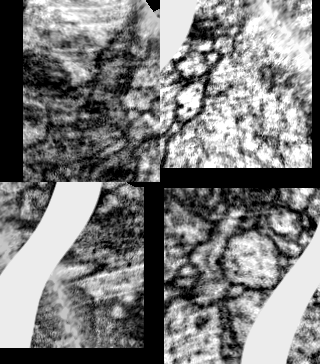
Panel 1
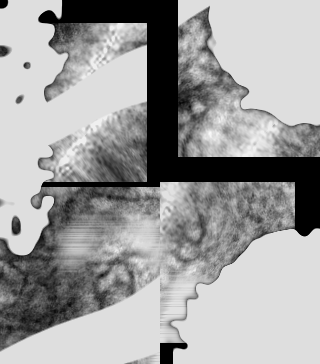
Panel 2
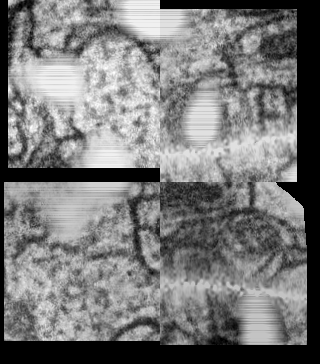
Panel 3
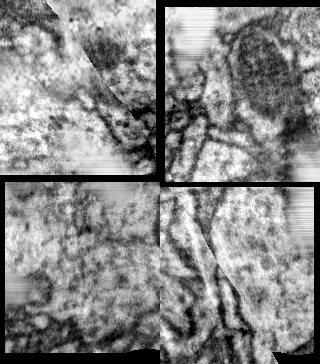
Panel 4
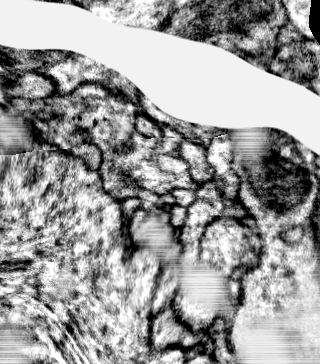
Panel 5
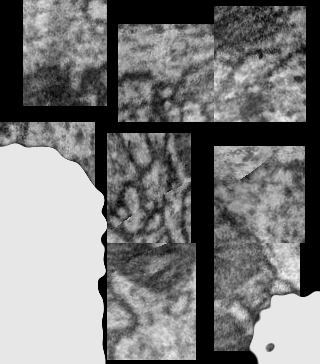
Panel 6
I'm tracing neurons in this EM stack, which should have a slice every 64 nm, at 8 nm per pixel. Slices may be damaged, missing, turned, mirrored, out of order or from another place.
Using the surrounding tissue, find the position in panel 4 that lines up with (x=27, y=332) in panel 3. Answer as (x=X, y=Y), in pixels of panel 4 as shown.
(x=45, y=310)

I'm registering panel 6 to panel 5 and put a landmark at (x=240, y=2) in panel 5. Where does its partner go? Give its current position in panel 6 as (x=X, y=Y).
(x=222, y=258)

